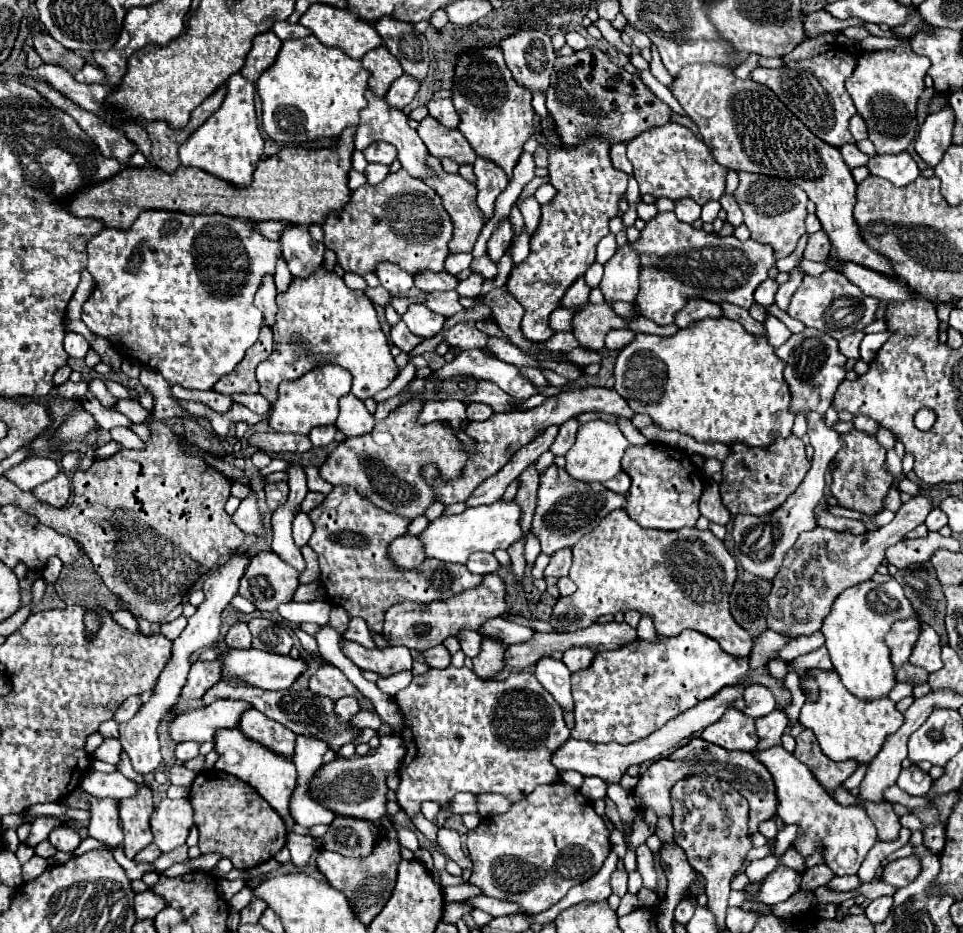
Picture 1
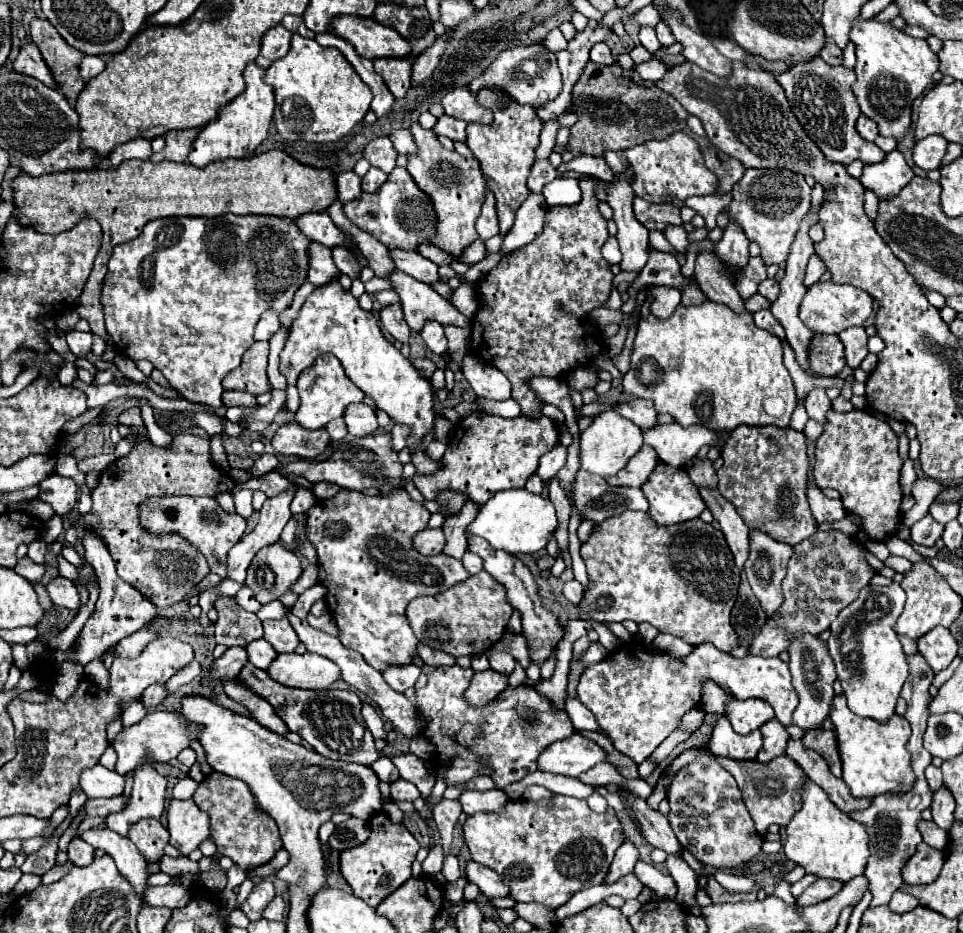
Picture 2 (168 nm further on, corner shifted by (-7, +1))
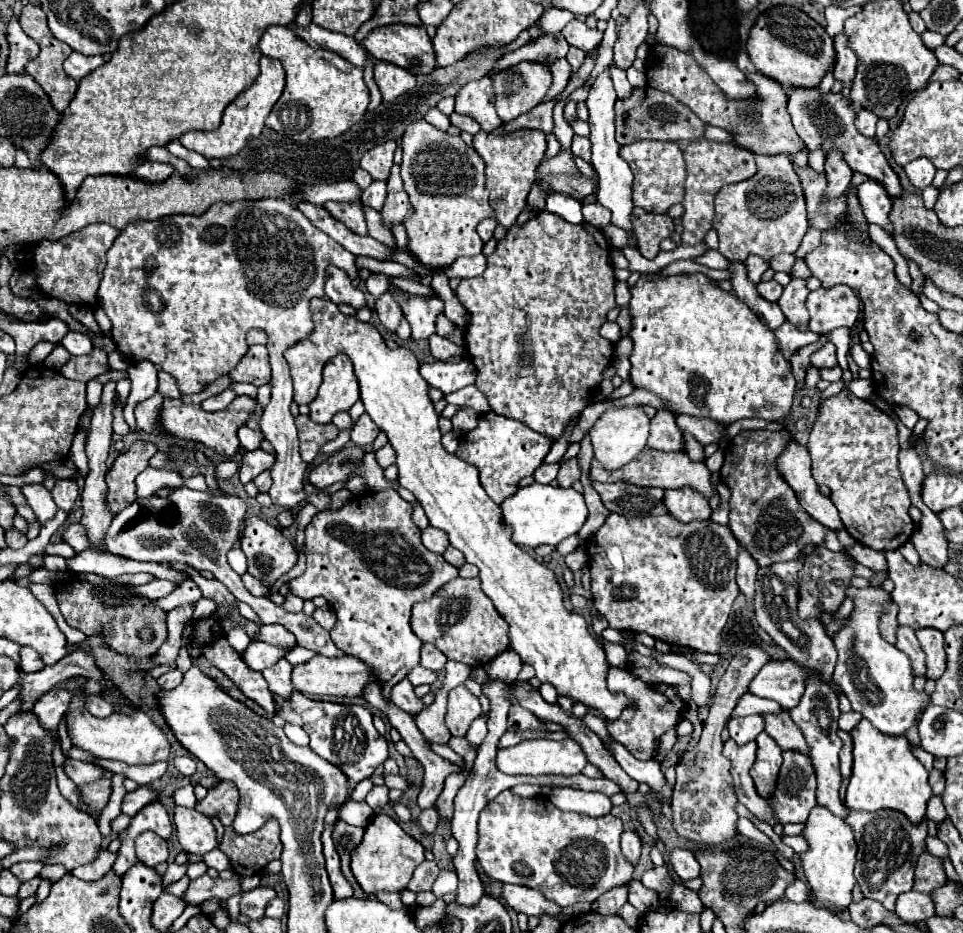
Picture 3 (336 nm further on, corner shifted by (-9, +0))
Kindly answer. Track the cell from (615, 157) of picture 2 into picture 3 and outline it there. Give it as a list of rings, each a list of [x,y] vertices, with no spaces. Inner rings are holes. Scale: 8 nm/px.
[[[606,67],[592,83],[592,89],[588,93],[588,99],[586,99],[586,105],[588,105],[588,111],[590,111],[590,141],[592,141],[592,165],[600,177],[600,189],[598,189],[598,203],[604,205],[606,209],[610,209],[612,213],[612,223],[622,227],[622,229],[628,229],[630,235],[632,235],[632,247],[636,247],[636,239],[634,239],[634,233],[632,233],[632,225],[628,225],[628,215],[632,213],[634,205],[632,205],[632,171],[628,167],[628,163],[618,155],[618,149],[620,145],[616,143],[614,139],[614,103],[616,103],[616,93],[614,93],[614,87],[612,87],[612,79],[610,79],[610,67]]]

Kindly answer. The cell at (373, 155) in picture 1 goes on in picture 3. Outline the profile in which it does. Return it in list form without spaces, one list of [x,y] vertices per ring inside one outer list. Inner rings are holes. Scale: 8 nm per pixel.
[[[386,141],[386,143],[376,145],[368,153],[364,153],[364,157],[360,159],[360,167],[364,171],[368,171],[372,175],[372,179],[386,181],[390,167],[392,167],[394,149],[396,149],[396,141]]]

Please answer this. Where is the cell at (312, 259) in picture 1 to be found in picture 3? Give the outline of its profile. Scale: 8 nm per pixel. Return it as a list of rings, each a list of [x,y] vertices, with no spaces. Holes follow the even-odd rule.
[[[330,265],[326,269],[326,295],[336,305],[346,303],[346,305],[354,307],[356,311],[368,305],[364,293],[352,285],[352,279],[342,269],[338,269],[334,265]]]

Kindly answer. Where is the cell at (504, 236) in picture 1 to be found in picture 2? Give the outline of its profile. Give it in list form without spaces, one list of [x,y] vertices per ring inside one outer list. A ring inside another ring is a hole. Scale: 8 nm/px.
[[[480,88],[476,102],[490,108],[494,120],[490,124],[468,124],[468,148],[480,160],[482,172],[496,196],[496,210],[500,222],[500,236],[506,236],[514,224],[516,210],[528,198],[526,180],[534,164],[534,148],[540,142],[540,130],[544,122],[538,118],[536,108],[530,104],[518,104],[510,94],[500,88]]]

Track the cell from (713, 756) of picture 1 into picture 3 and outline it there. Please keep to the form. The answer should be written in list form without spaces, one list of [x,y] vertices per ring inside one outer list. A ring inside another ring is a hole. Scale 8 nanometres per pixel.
[[[782,751],[782,757],[784,765],[768,805],[776,809],[782,825],[804,823],[816,807],[816,773],[812,761],[800,751]]]

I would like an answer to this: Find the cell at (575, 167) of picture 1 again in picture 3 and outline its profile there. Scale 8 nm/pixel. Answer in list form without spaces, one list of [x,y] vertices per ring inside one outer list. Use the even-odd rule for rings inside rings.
[[[540,211],[526,225],[522,225],[522,227],[512,225],[508,229],[508,235],[502,241],[498,241],[496,251],[488,257],[486,271],[478,277],[462,279],[462,283],[454,291],[456,297],[460,299],[460,303],[470,313],[470,323],[468,323],[468,329],[466,329],[466,349],[470,353],[470,359],[472,359],[474,367],[476,367],[476,387],[486,395],[486,399],[490,403],[490,409],[498,415],[504,415],[504,417],[526,423],[530,429],[550,437],[552,441],[560,439],[564,435],[566,427],[570,425],[570,421],[580,417],[580,413],[588,405],[588,397],[594,391],[598,391],[598,387],[604,379],[604,369],[612,363],[614,345],[610,341],[606,341],[604,337],[600,337],[598,329],[606,321],[606,313],[616,307],[616,303],[614,303],[614,267],[610,265],[610,247],[608,245],[598,245],[596,235],[598,235],[596,229],[592,229],[586,223],[572,225],[572,223],[566,223],[562,217],[558,217],[554,213]]]

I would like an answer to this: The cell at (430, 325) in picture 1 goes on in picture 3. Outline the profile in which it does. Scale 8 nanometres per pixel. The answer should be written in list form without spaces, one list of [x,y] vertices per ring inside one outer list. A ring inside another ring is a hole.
[[[432,335],[428,341],[430,341],[430,353],[438,361],[450,361],[454,355],[462,355],[462,347],[454,345],[452,341],[448,341],[440,335]]]

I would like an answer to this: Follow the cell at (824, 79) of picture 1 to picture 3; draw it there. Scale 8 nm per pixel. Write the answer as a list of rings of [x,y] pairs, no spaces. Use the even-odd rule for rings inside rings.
[[[790,89],[788,113],[792,117],[796,133],[808,145],[810,151],[816,147],[824,147],[824,151],[828,151],[828,149],[832,149],[832,145],[836,145],[836,149],[840,149],[844,153],[844,159],[848,161],[852,171],[864,173],[868,179],[880,183],[886,189],[890,199],[902,197],[902,187],[900,187],[898,175],[890,169],[878,143],[856,131],[856,127],[854,127],[856,113],[854,113],[852,105],[844,105],[844,101],[840,101],[838,93],[836,95],[834,93],[820,95],[818,89]]]

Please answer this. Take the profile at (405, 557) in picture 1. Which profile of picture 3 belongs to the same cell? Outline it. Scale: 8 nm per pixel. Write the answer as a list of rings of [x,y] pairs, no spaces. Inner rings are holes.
[[[426,527],[422,531],[422,543],[434,553],[444,553],[448,547],[448,539],[444,537],[444,533],[440,533],[440,529],[434,527]]]

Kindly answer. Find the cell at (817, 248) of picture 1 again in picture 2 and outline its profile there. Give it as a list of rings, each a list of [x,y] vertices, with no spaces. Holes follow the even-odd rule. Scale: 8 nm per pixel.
[[[812,254],[810,260],[808,260],[808,266],[806,266],[806,276],[804,276],[804,284],[806,286],[812,286],[814,282],[820,280],[820,276],[826,272],[826,264],[824,260],[818,256],[818,254]]]

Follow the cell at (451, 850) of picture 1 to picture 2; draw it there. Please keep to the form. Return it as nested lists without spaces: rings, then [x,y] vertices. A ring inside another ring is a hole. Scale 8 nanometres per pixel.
[[[468,860],[466,862],[466,876],[468,876],[468,882],[474,882],[486,896],[508,896],[506,884],[502,884],[500,876],[488,866]]]

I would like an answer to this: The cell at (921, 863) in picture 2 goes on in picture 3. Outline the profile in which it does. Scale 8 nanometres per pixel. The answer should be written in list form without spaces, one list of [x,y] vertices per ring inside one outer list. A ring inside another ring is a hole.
[[[928,851],[920,855],[920,861],[916,863],[916,879],[914,889],[920,893],[932,893],[934,889],[946,885],[946,873],[944,865],[938,857],[930,855]]]

